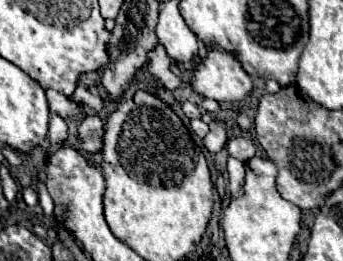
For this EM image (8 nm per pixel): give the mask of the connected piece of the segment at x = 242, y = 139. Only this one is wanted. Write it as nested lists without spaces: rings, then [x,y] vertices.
[[[233,136],[233,138],[227,142],[227,150],[229,150],[229,154],[231,154],[233,158],[237,158],[237,160],[241,160],[241,162],[247,162],[247,160],[257,152],[253,140],[247,138],[247,136]]]

